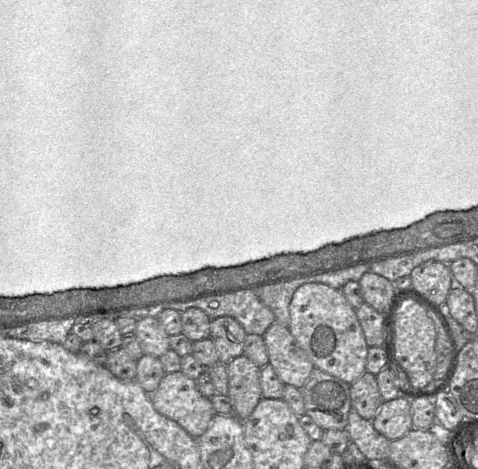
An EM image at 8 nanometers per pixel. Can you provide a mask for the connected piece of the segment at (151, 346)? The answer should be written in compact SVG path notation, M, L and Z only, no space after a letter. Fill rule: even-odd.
M144 317L138 320L134 334L141 344L144 355L161 357L170 349L170 336L162 327L158 317Z

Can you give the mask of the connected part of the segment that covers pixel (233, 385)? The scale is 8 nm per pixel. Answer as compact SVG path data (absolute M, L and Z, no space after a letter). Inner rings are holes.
M244 354L227 363L228 397L233 414L246 419L262 398L261 368Z

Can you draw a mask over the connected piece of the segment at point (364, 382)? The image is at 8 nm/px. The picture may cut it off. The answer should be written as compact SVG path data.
M366 371L350 384L350 397L352 408L363 418L372 420L383 403L376 375Z

